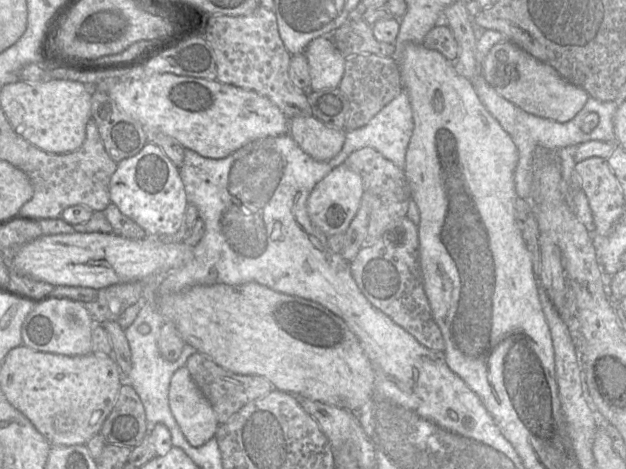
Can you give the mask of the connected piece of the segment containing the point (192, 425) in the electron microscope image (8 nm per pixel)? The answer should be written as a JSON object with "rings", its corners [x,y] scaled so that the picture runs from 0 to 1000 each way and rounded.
{"rings":[[[297,780],[275,800],[268,855],[278,893],[305,951],[319,953],[343,932],[350,908],[345,883]]]}

